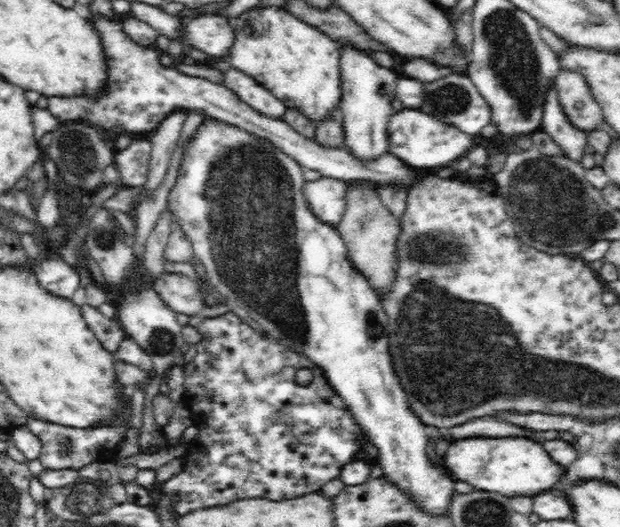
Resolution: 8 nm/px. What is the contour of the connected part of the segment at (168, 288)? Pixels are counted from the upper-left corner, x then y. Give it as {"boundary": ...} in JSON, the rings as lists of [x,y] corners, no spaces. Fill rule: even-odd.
{"boundary":[[[179,272],[161,273],[155,277],[154,289],[161,300],[176,313],[193,316],[204,310],[202,293],[196,282]]]}

